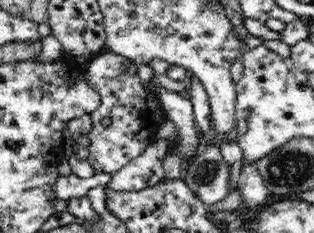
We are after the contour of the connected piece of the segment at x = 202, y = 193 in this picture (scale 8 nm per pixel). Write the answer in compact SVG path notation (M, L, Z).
M213 144L204 151L197 151L197 154L184 165L183 172L186 174L183 181L194 192L194 196L207 207L222 201L230 193L230 166L224 161L218 145Z

